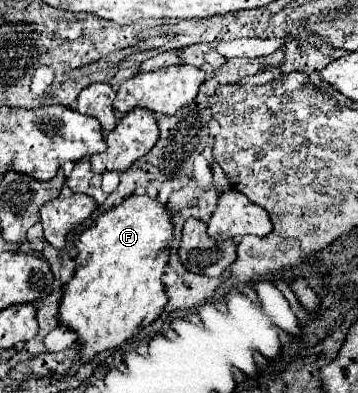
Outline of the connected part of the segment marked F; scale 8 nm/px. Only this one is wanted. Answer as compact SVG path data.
M131 195L121 205L103 211L95 225L85 229L75 241L79 255L75 257L75 275L63 287L63 299L59 305L59 325L65 325L77 335L79 361L91 361L97 353L107 349L117 349L129 337L137 335L143 327L151 325L167 305L167 295L163 287L163 267L169 259L169 241L173 239L171 215L157 199L149 195Z

